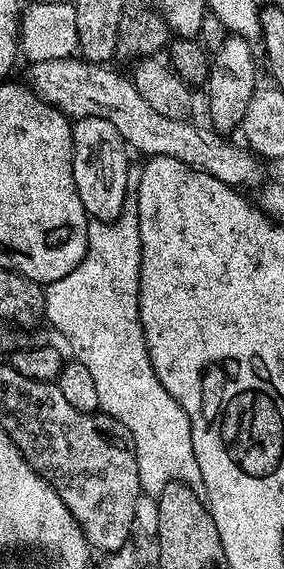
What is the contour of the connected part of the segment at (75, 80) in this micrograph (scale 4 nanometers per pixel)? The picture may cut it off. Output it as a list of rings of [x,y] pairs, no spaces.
[[[79,56],[32,62],[29,66],[29,85],[38,98],[44,98],[50,106],[56,106],[72,120],[109,120],[128,147],[132,151],[140,150],[143,156],[173,156],[173,160],[181,160],[181,164],[189,164],[189,168],[197,172],[209,172],[209,176],[221,180],[221,184],[236,188],[258,187],[264,181],[264,163],[246,145],[230,146],[223,139],[226,137],[210,125],[194,126],[191,120],[169,120],[169,116],[161,116],[161,112],[155,111],[141,97],[141,92],[137,92],[134,81],[128,75],[126,78],[111,68],[110,65],[89,62]]]

